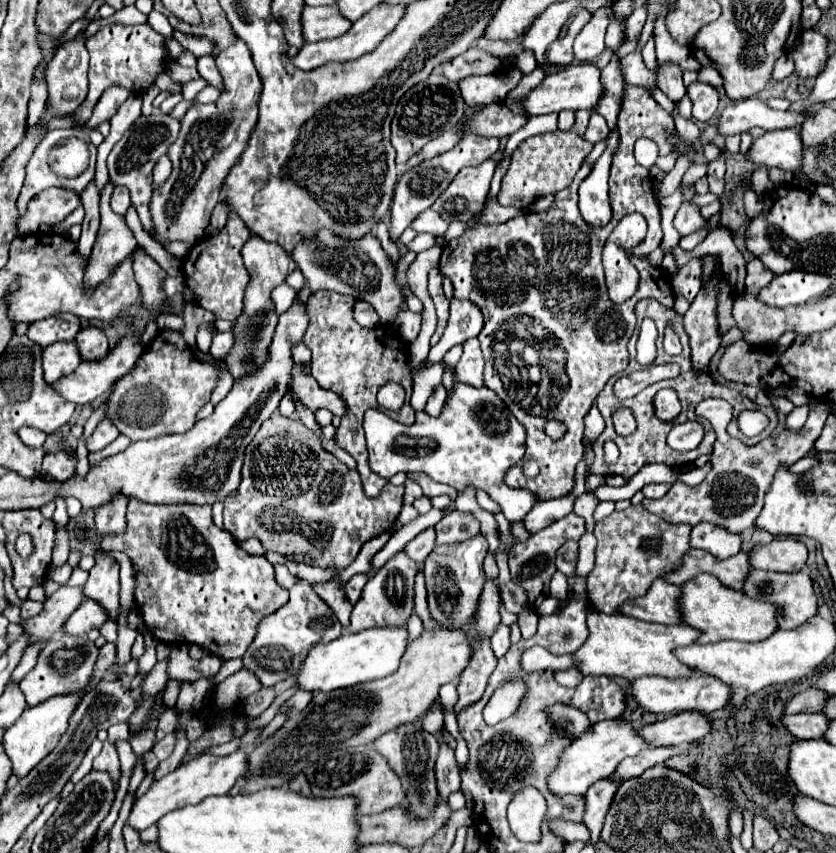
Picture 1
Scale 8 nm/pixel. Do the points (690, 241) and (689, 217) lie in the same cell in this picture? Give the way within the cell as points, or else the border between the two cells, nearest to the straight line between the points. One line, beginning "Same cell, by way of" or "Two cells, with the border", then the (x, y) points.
Two cells, with the border (682, 237), (695, 233), (700, 229), (709, 229)

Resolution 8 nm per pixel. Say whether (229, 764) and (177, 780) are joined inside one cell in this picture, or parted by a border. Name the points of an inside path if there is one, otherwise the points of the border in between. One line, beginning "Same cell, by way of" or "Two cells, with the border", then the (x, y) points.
Same cell, by way of (204, 781)

